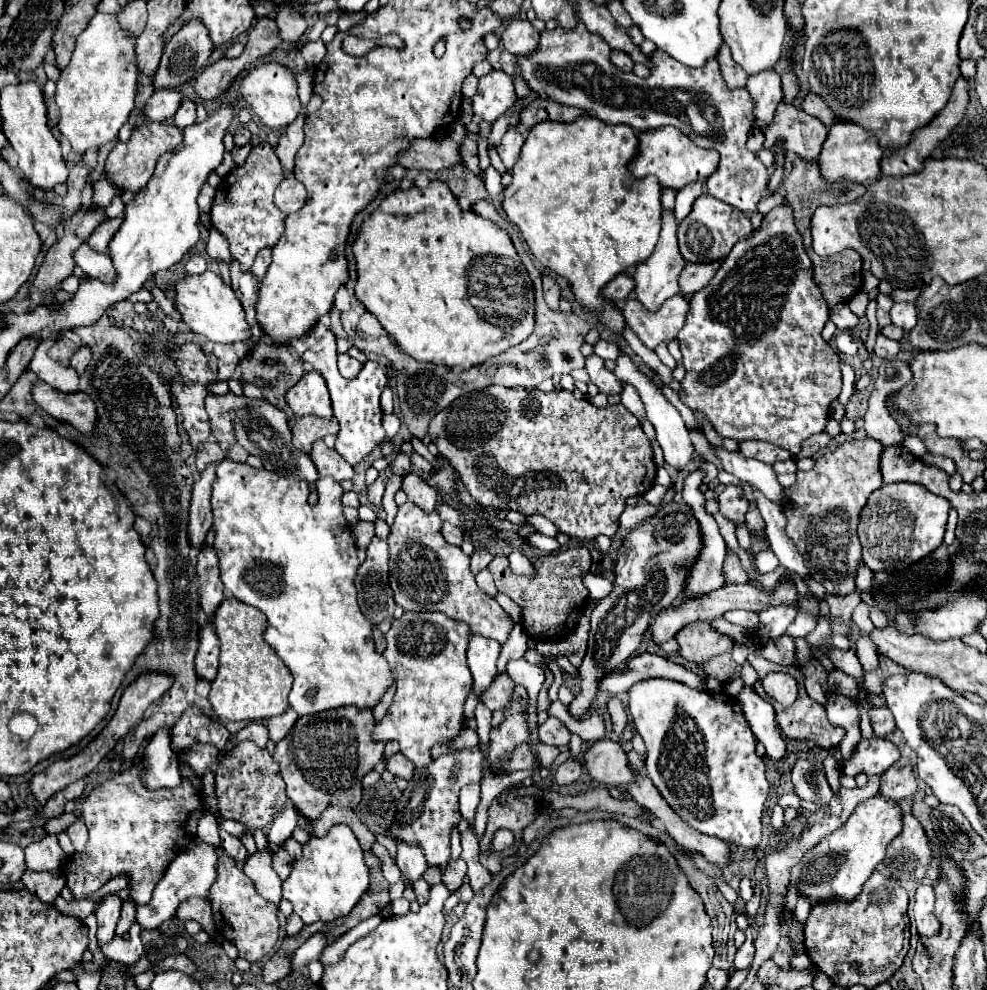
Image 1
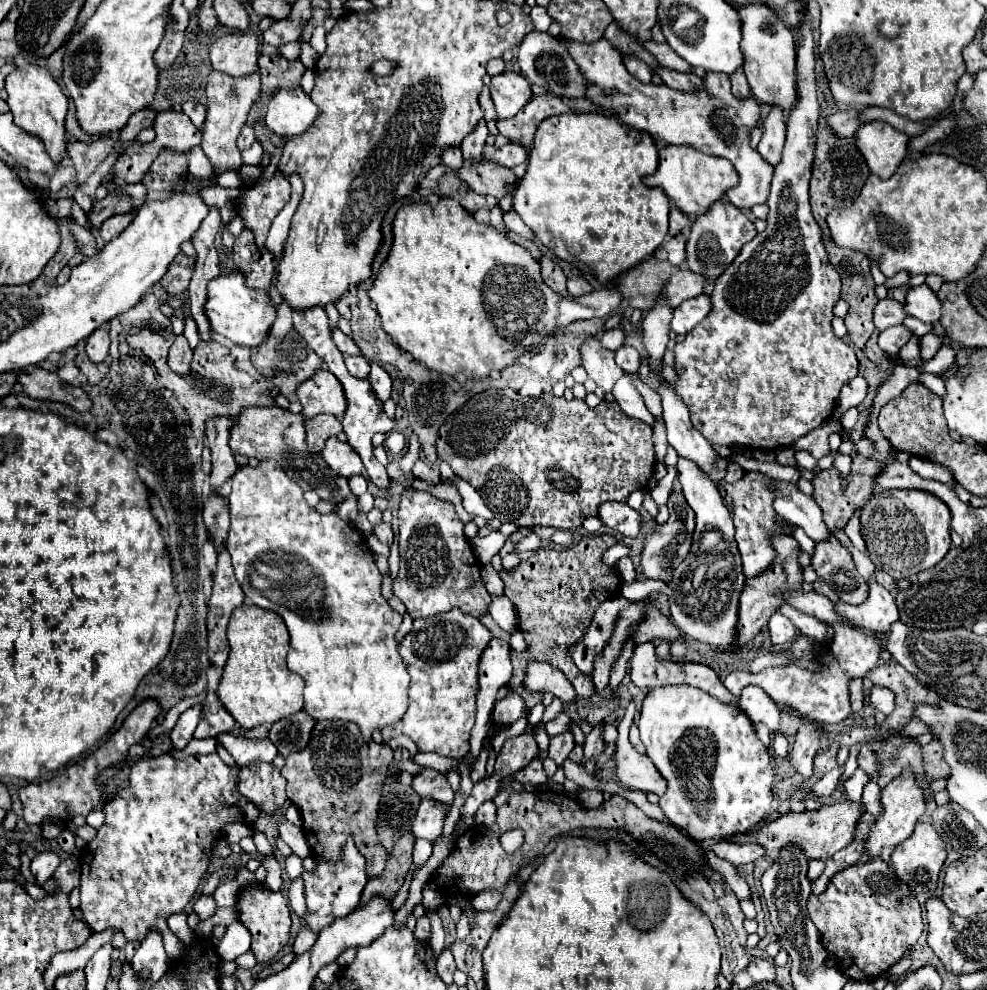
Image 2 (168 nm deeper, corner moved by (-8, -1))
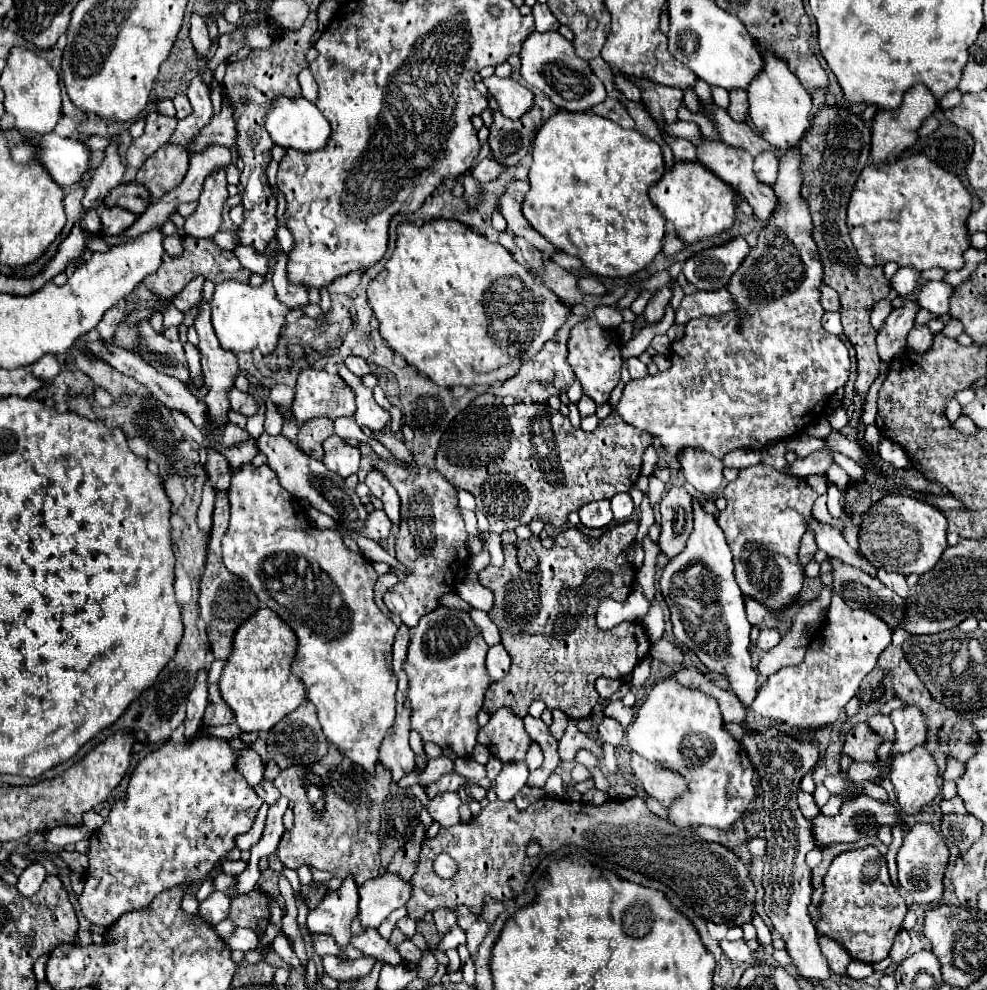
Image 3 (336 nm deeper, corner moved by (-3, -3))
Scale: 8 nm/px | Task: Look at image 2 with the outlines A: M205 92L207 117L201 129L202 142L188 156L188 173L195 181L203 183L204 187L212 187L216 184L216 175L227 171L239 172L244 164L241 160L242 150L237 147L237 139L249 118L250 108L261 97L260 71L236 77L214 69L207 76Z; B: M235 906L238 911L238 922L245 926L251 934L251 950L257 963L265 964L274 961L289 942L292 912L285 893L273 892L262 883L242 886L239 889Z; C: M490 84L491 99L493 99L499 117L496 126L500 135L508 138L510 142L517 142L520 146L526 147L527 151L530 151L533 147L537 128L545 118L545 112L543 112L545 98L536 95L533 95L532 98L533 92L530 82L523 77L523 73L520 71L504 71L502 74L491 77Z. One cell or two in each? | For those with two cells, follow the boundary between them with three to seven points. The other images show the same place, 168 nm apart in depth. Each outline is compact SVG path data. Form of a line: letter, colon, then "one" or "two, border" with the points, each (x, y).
A: two, border (200, 144), (202, 151), (212, 166), (212, 170), (216, 174)
B: one
C: two, border (531, 97), (511, 117), (499, 120)

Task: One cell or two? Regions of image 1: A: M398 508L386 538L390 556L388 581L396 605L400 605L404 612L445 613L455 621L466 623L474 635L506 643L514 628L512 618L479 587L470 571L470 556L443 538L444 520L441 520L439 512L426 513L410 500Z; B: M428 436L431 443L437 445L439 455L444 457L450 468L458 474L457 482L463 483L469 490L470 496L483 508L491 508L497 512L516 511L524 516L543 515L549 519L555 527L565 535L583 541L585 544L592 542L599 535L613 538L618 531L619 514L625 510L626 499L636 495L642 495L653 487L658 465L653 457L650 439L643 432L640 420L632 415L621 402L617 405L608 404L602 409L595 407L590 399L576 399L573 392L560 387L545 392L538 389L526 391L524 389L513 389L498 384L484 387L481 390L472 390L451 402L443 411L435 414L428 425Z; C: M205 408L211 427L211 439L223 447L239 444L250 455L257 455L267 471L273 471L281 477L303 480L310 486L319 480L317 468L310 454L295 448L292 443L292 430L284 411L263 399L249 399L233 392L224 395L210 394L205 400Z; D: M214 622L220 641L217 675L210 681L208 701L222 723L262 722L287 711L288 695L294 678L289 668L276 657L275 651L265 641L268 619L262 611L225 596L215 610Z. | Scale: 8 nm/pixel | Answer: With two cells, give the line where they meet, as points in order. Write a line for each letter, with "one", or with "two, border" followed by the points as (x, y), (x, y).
A: one
B: one
C: one
D: one

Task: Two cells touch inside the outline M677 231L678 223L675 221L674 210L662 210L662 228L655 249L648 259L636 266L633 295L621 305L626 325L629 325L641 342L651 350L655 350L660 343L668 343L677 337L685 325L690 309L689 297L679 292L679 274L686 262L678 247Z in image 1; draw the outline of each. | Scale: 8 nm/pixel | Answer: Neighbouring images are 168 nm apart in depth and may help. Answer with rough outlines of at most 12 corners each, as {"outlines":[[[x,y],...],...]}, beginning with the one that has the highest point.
{"outlines":[[[662,210],[655,249],[636,266],[632,296],[659,312],[680,295],[686,262],[674,210]],[[674,295],[651,313],[631,296],[621,308],[626,325],[646,347],[677,337],[689,297]]]}

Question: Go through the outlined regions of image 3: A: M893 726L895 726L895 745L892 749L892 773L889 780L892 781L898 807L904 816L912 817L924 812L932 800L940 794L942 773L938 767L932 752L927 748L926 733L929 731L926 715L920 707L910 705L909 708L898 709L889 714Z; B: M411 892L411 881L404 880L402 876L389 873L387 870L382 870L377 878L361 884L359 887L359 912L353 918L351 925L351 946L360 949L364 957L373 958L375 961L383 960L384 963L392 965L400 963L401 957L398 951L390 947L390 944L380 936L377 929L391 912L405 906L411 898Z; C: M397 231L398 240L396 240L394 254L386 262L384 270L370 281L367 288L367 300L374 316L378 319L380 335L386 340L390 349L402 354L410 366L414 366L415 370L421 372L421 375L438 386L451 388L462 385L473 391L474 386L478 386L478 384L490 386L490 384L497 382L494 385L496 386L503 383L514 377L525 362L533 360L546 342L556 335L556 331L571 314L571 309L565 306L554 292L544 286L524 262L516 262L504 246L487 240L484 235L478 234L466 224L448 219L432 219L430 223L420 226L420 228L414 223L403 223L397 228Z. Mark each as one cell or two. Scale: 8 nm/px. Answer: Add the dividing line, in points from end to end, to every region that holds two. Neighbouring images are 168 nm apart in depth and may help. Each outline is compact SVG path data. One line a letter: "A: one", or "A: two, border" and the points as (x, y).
A: two, border (924, 743), (918, 743), (914, 747), (893, 757)
B: two, border (357, 914), (358, 921), (363, 926), (376, 929)
C: one

